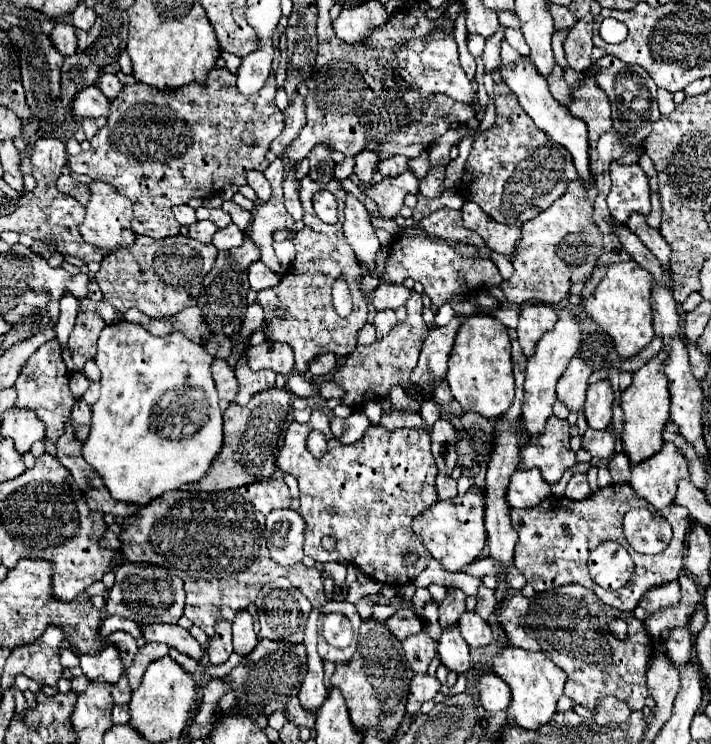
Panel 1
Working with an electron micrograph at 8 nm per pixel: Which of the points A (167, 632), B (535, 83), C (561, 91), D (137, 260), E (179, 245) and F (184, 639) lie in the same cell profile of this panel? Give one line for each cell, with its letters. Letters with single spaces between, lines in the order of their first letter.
A F
B
C
D E

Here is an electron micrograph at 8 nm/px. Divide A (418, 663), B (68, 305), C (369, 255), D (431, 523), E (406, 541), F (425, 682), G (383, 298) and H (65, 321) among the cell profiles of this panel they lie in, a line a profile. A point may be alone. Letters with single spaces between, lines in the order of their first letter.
A
B H
C
D
E
F
G

